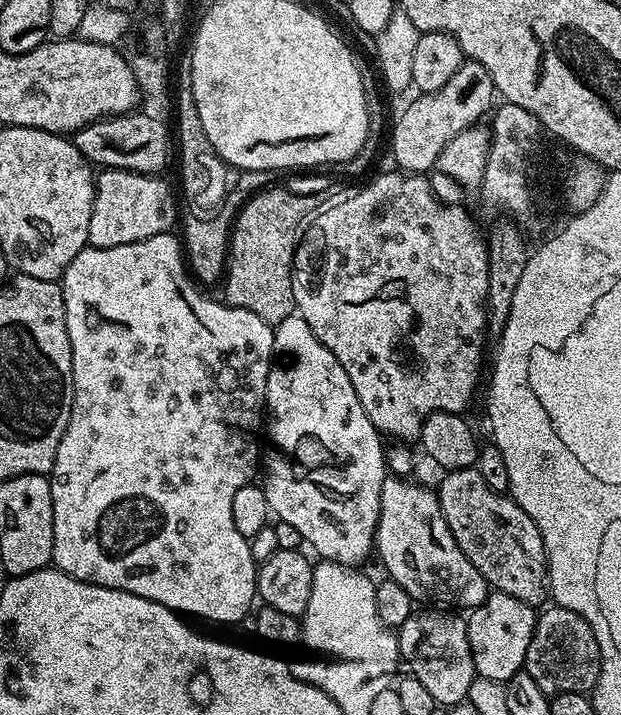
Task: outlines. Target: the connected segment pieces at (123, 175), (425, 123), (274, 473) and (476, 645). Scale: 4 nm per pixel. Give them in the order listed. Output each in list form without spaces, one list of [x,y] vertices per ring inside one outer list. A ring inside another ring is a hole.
[[[104,168],[96,176],[96,193],[94,206],[90,214],[89,245],[93,248],[109,248],[110,246],[126,246],[130,242],[142,242],[146,238],[154,238],[154,234],[172,232],[172,223],[176,220],[176,200],[172,197],[172,188],[159,175],[147,176],[141,172],[127,172],[121,168]]]
[[[465,59],[464,65],[454,73],[454,78],[437,92],[425,92],[417,95],[413,104],[404,108],[404,113],[396,120],[392,128],[392,156],[396,159],[395,167],[409,174],[431,173],[442,146],[450,142],[462,130],[481,123],[493,111],[492,99],[498,93],[486,66]]]
[[[298,314],[288,316],[274,328],[274,359],[268,375],[266,416],[266,440],[267,443],[268,440],[272,443],[272,453],[269,456],[267,453],[262,464],[262,487],[266,494],[269,513],[276,520],[290,522],[290,526],[294,526],[298,530],[298,534],[302,534],[304,544],[317,552],[317,557],[349,566],[363,565],[363,560],[368,555],[370,557],[373,555],[376,543],[382,482],[386,475],[386,444],[381,432],[374,426],[374,422],[370,422],[370,418],[366,418],[366,410],[362,410],[362,402],[358,402],[358,394],[354,394],[354,386],[350,386],[350,377],[346,375],[346,370],[342,370],[342,362],[338,362],[338,358],[334,358],[334,354],[330,350],[326,350],[326,346],[322,346],[322,342],[314,334],[314,330],[310,330],[310,326],[306,326],[306,322]]]
[[[495,590],[489,591],[482,606],[473,608],[467,613],[470,654],[473,655],[475,675],[479,679],[503,682],[523,669],[537,615],[537,609],[533,605]]]

